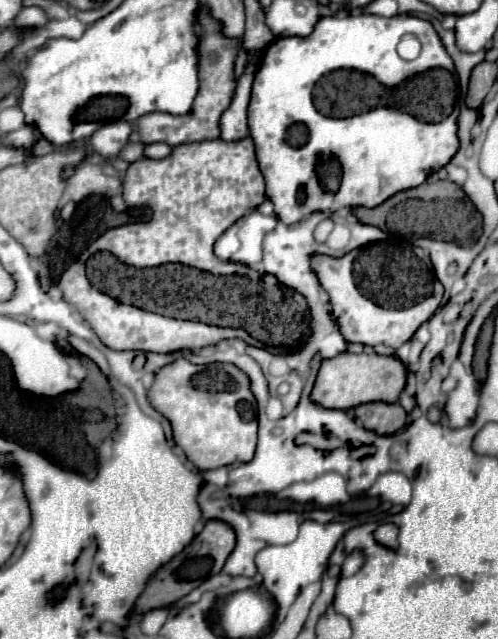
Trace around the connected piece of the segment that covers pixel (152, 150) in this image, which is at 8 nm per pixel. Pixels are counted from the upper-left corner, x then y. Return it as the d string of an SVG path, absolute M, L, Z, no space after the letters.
M167 143L145 145L145 157L149 157L149 159L163 159L169 153L171 153L171 145L167 145Z

